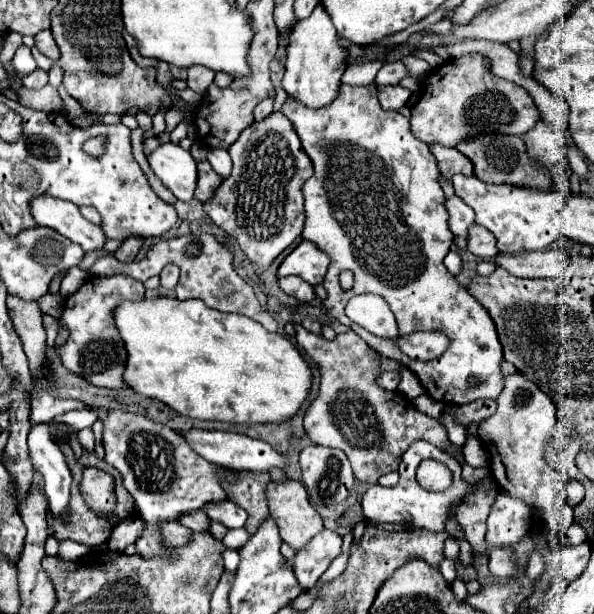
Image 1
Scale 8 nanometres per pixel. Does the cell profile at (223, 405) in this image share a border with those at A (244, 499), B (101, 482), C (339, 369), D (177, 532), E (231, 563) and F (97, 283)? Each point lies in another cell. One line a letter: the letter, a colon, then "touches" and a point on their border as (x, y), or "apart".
A: apart
B: apart
C: touches (301, 351)
D: apart
E: apart
F: touches (121, 338)

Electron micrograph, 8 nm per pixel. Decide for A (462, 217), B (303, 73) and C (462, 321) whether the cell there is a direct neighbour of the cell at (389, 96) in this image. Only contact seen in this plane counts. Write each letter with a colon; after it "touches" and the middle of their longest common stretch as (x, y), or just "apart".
A: apart
B: apart
C: touches (380, 105)

